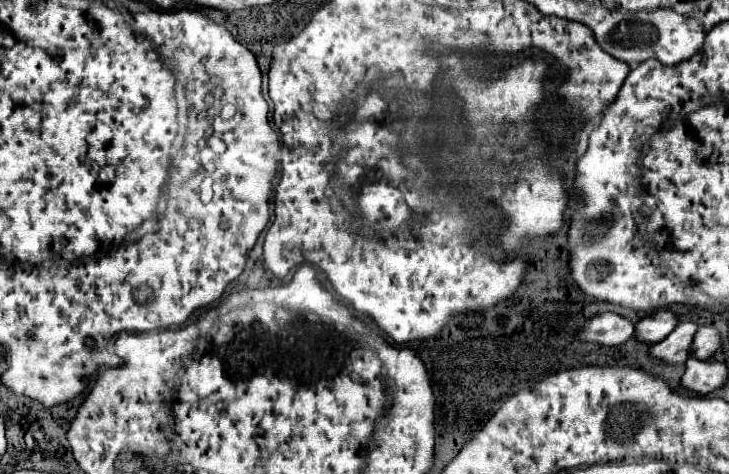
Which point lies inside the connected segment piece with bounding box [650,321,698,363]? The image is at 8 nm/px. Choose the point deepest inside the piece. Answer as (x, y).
(675, 348)

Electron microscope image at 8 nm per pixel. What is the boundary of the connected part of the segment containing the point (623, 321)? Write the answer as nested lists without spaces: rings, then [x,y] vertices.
[[[600,313],[592,321],[588,321],[580,331],[578,339],[582,341],[596,341],[602,345],[620,345],[632,339],[634,323],[626,317],[620,317],[616,313]]]

